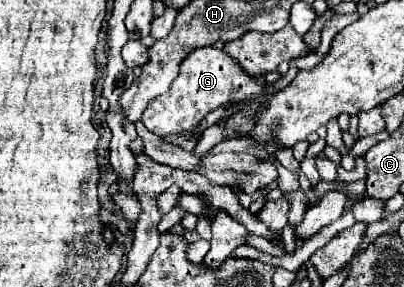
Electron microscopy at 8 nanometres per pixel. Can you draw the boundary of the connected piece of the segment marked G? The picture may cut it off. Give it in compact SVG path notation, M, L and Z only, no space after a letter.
M199 47L193 53L189 53L181 67L179 75L171 83L171 89L151 101L147 105L141 121L143 125L161 137L179 133L179 131L189 131L201 123L201 119L211 113L213 109L231 103L231 101L243 101L247 97L255 97L263 93L263 81L255 81L247 77L235 59L231 59L225 51L219 51L215 47Z

